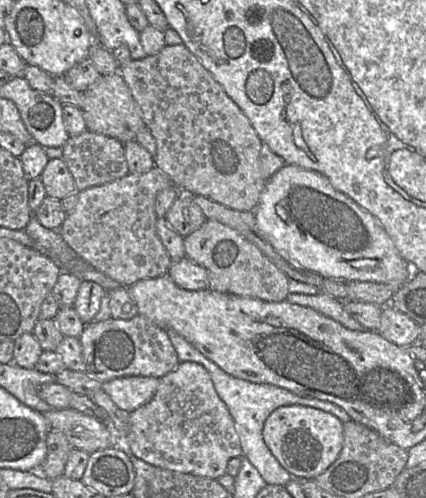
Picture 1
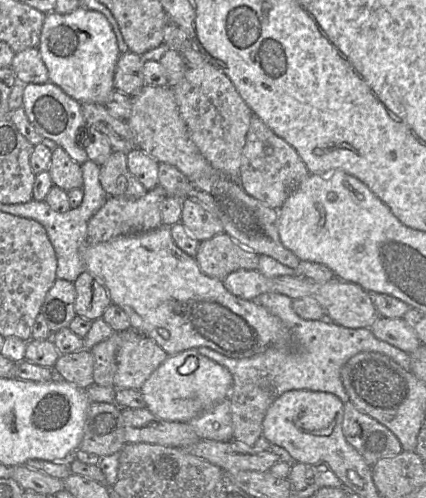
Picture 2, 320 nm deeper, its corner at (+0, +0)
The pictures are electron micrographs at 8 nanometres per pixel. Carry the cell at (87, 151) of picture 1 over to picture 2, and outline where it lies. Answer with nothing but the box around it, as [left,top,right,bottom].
[100,151,147,199]

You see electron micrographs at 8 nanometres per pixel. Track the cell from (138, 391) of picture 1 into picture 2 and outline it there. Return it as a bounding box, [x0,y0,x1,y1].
[139,348,233,423]

